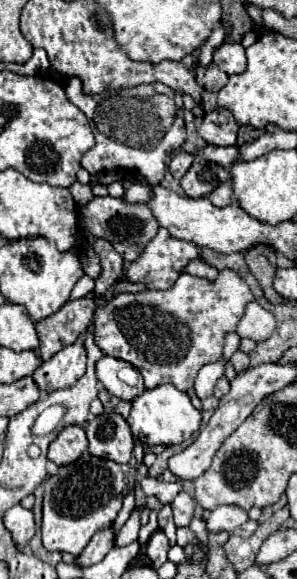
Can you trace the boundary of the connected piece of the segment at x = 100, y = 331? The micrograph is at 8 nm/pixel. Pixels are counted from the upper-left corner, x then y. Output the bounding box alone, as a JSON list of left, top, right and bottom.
[92,270,254,392]

